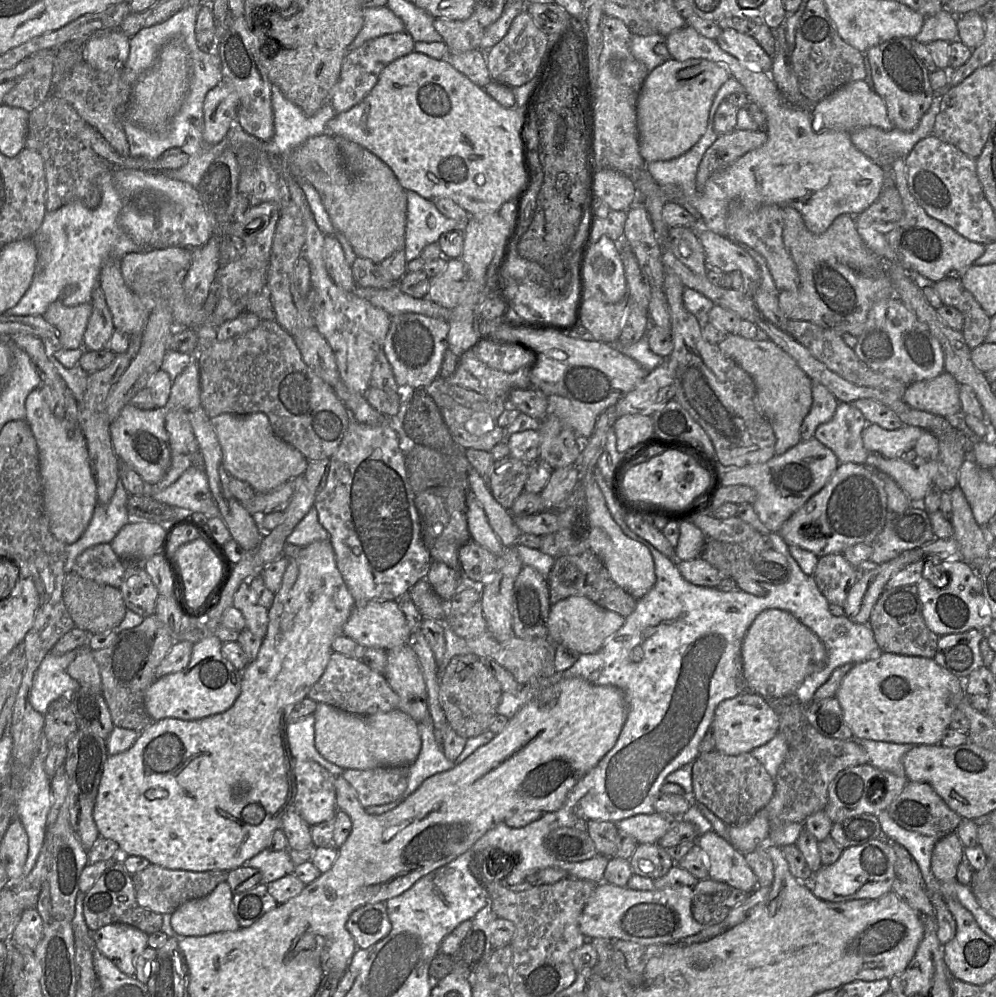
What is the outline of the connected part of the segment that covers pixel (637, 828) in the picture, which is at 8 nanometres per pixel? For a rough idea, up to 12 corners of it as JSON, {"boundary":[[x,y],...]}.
{"boundary":[[638,814],[616,823],[638,844],[658,843],[677,817]]}

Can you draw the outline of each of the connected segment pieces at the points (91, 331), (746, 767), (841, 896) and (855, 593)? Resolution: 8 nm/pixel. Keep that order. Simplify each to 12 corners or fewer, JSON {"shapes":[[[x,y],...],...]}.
{"shapes":[[[102,288],[91,296],[83,348],[104,350],[115,328]],[[700,752],[695,802],[727,826],[773,797],[774,779],[750,753]],[[887,839],[846,848],[822,865],[810,889],[827,902],[892,891]],[[913,548],[861,568],[843,605],[845,616],[867,624],[890,578],[923,558]]]}

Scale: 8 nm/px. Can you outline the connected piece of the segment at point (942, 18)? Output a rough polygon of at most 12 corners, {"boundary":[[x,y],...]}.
{"boundary":[[946,8],[925,18],[914,40],[957,39],[957,18]]}

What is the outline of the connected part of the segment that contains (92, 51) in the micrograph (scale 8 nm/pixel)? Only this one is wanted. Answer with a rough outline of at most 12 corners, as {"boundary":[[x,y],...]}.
{"boundary":[[122,32],[92,37],[83,62],[104,72],[123,70],[129,39]]}

